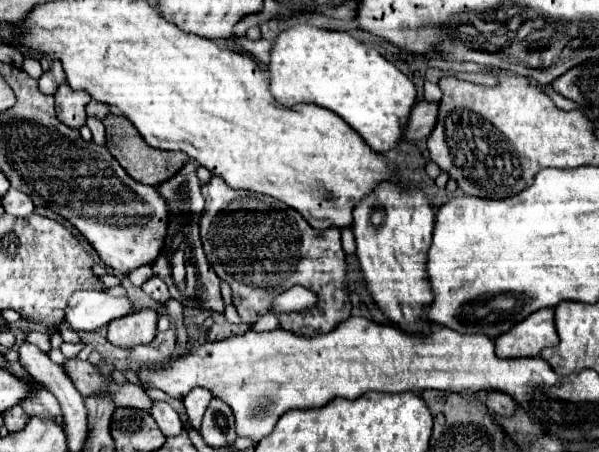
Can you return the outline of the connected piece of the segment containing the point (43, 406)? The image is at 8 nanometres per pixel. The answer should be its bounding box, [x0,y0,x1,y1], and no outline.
[21,388,63,428]

